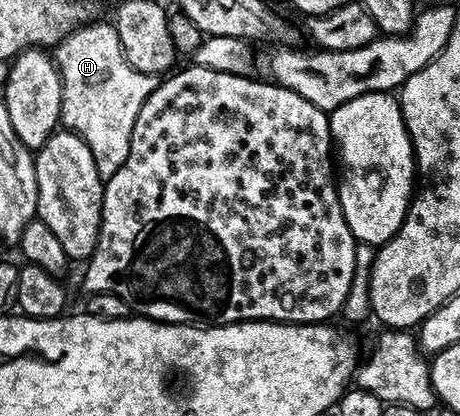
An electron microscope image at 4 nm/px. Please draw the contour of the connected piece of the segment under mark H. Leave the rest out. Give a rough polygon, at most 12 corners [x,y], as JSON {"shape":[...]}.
{"shape":[[115,25],[57,42],[63,129],[100,177],[128,159],[157,75],[128,63]]}

